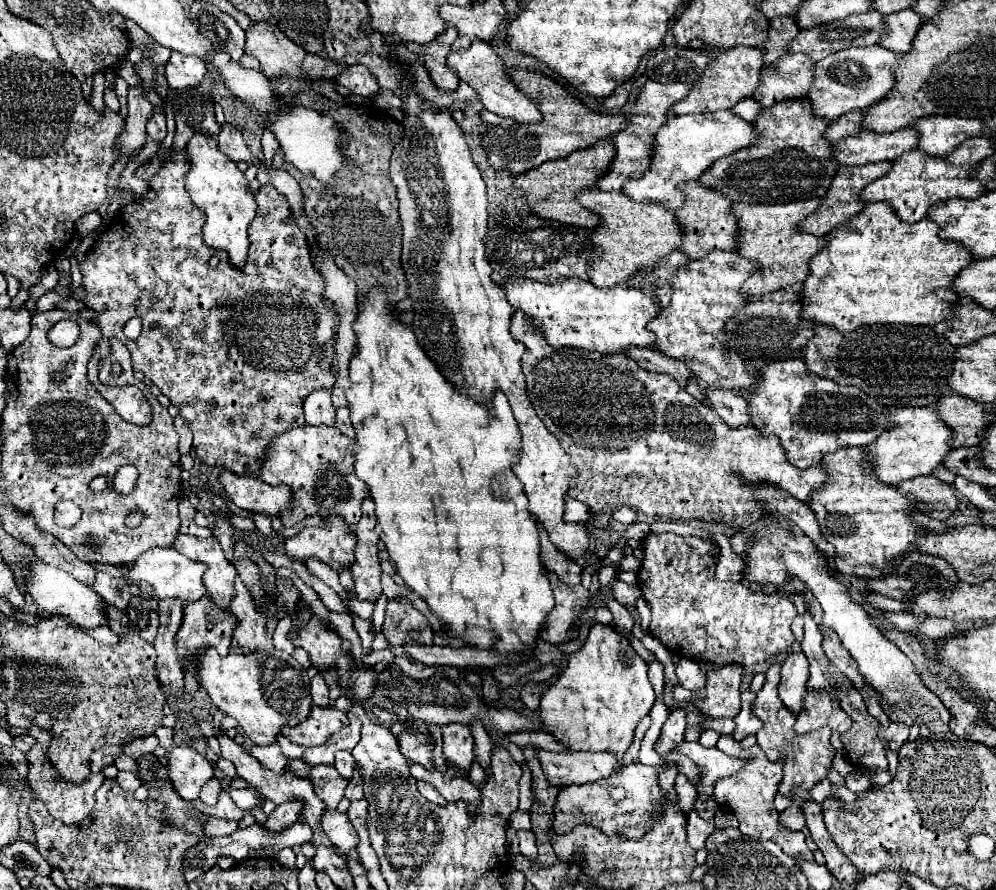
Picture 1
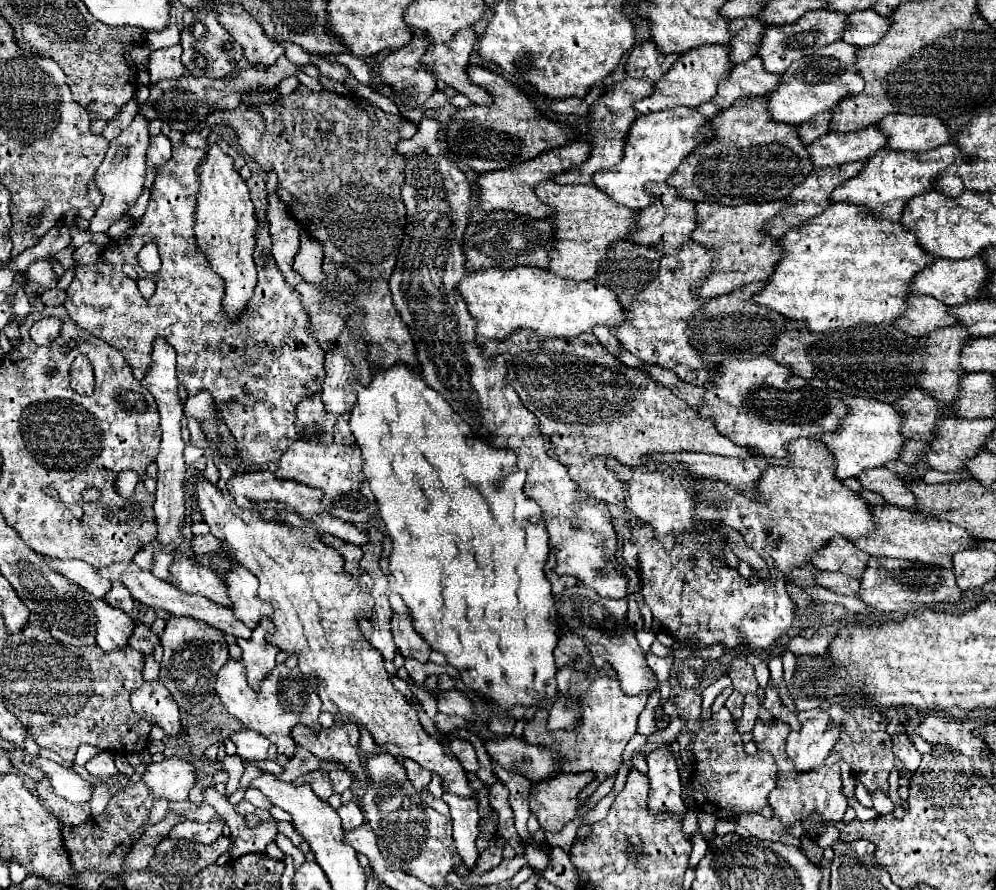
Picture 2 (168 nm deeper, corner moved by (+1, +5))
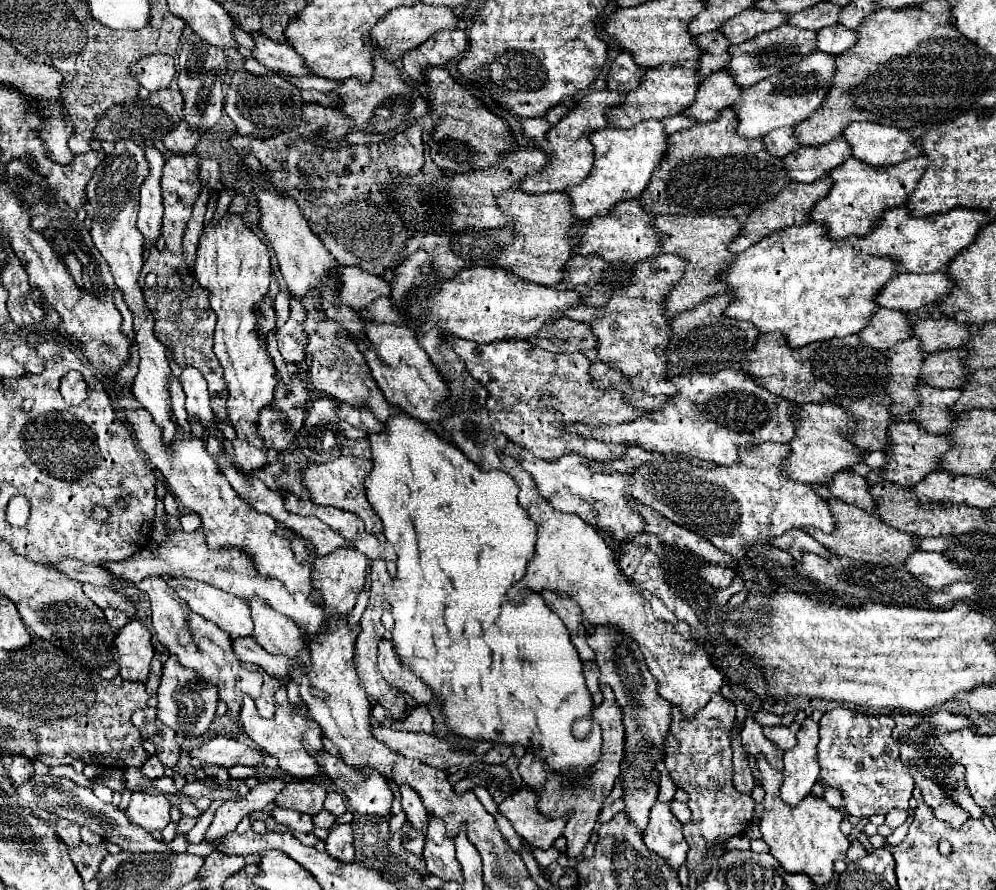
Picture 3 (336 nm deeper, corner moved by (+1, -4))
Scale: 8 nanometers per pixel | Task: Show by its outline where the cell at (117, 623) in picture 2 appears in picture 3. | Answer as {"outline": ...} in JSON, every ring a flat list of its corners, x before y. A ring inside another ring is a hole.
{"outline":[[129,621,123,629,119,629,115,643,119,651,121,677,145,683,151,669,151,659,155,655,151,631,139,621]]}

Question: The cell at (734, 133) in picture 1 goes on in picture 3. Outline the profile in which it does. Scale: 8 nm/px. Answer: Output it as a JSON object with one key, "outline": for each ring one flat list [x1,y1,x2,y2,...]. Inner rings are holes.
{"outline":[[643,121,631,129,605,127,589,137,593,145,593,169,591,177,587,177,581,185,565,189,563,193,569,197,571,213,579,219,589,219,595,215,607,215,613,211,617,201,635,199,647,187,653,169,661,163,667,149,667,133,661,121]]}

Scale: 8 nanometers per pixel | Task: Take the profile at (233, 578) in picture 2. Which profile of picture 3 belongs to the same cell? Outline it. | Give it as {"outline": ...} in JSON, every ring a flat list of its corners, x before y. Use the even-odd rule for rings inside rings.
{"outline":[[257,599,249,601,249,607,253,611,253,623,255,623,253,637,263,649,267,649,273,655,299,659,303,665,311,663,303,633,291,619,269,609,269,605,263,605,263,601]]}

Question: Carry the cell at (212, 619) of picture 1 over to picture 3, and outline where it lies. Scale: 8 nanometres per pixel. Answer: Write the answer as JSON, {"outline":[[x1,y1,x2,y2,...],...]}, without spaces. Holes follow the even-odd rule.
{"outline":[[169,657,165,667,163,667,157,697,159,697,159,707,157,707,159,721,163,725,171,727,181,737,199,737,199,735,203,735,209,729,209,725,215,717,215,709,217,709,217,691,215,691,215,687,205,685,203,681,199,681,199,677,191,669,181,667,175,657]]}

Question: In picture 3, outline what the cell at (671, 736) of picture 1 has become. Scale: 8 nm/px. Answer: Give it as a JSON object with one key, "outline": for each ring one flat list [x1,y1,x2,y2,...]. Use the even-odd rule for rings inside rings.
{"outline":[[657,801,651,809,651,821,647,831,643,833,643,841,647,849,667,861,671,869,679,871,685,865,687,857,687,841,681,833,681,823,671,813,669,803]]}

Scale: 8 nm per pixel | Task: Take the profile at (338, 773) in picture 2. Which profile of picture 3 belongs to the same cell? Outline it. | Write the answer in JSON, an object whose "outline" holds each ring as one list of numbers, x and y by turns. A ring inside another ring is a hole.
{"outline":[[331,791,331,793,327,795,327,799,325,799,325,809,327,809,329,813,333,813,335,817,343,815,343,813,347,811,347,807,345,807,345,797,343,797,339,791]]}

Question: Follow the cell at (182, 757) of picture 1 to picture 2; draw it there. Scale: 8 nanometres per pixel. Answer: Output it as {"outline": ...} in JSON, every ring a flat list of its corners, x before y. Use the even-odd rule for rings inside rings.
{"outline":[[169,756,159,764,149,764,143,776,143,782,157,798,187,800,189,790,197,782,197,768,179,756]]}

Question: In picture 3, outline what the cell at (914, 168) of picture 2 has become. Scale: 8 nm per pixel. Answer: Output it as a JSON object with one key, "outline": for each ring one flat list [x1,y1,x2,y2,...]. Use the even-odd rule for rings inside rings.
{"outline":[[849,157,839,167,829,171,829,179,833,181,833,187,821,201,813,205,813,209,809,211,809,219,813,223,823,223,827,227,829,237,835,239,851,237,851,235,863,237,877,225,885,209,899,207,909,199,927,165,929,165,927,157,907,159,889,167,873,167,855,157]]}

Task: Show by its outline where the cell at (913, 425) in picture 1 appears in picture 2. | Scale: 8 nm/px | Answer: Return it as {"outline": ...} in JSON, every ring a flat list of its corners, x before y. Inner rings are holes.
{"outline":[[849,398,849,416,843,420,837,434,823,434,819,440,827,444,837,460,835,476,845,480,849,476,859,476,859,472,869,468,883,468,887,462,899,460,903,452,903,422,905,416,891,404,867,398]]}

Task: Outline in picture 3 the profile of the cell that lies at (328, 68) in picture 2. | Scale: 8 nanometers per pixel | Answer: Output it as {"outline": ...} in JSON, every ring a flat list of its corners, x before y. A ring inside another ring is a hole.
{"outline":[[251,33,255,39,255,49,251,51,253,59,257,59,261,65,269,67,269,69,279,69,285,71,289,75,307,75,307,67,303,65,303,59,287,45,287,43,277,43,271,41,267,37,263,37,263,33]]}

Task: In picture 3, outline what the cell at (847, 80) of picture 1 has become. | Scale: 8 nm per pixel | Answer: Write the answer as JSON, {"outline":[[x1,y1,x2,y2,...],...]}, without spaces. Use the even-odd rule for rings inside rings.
{"outline":[[815,51,803,57,803,61,789,65,787,69,759,83,743,87,739,99,735,101,735,105,731,105,739,121,737,125,739,137,761,139,777,127,795,127,797,123,805,121,815,109,819,109,829,85,833,83,833,67,835,67,835,57]]}

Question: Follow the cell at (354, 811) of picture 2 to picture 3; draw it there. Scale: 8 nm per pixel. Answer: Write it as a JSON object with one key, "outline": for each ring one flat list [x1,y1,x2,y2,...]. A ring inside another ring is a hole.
{"outline":[[333,825,325,841,325,851,337,861,353,861,353,827]]}

